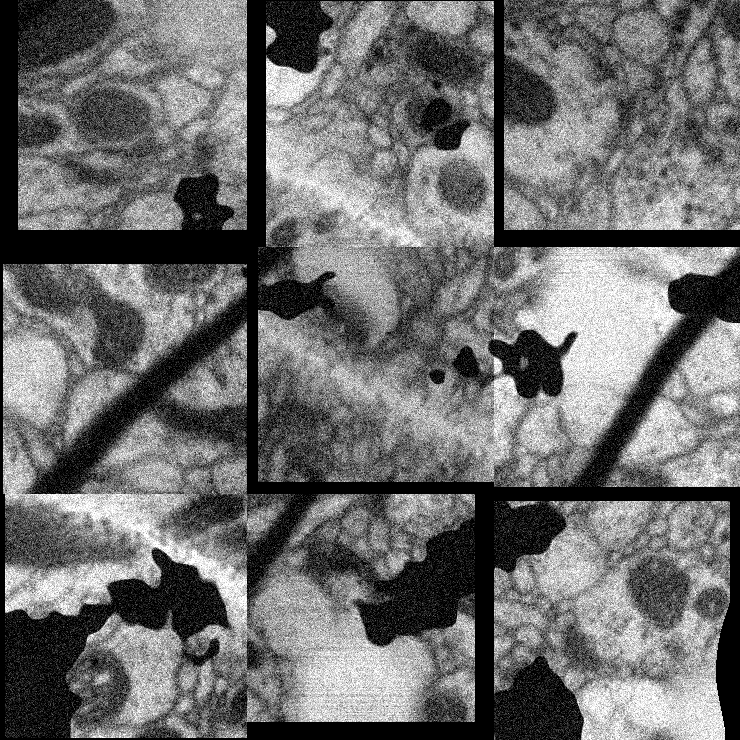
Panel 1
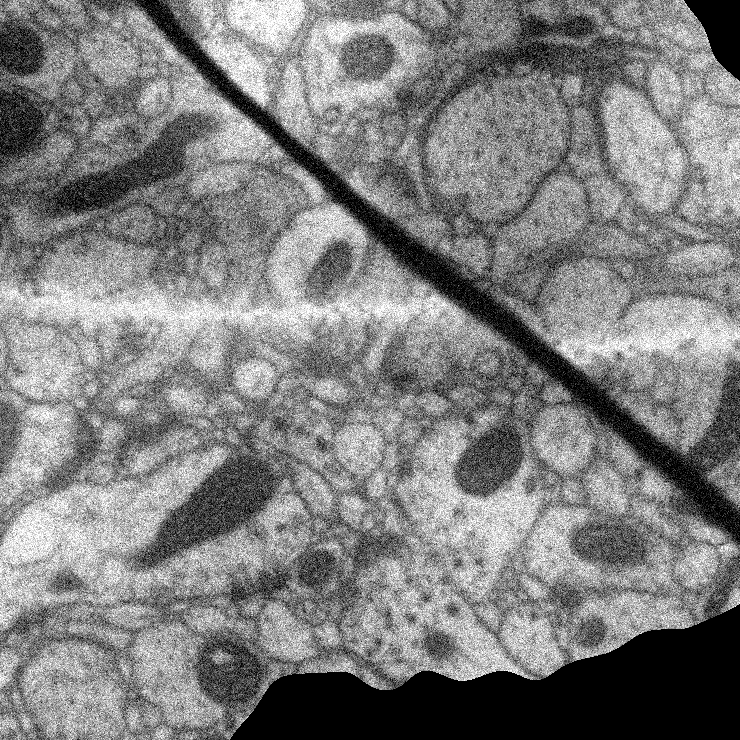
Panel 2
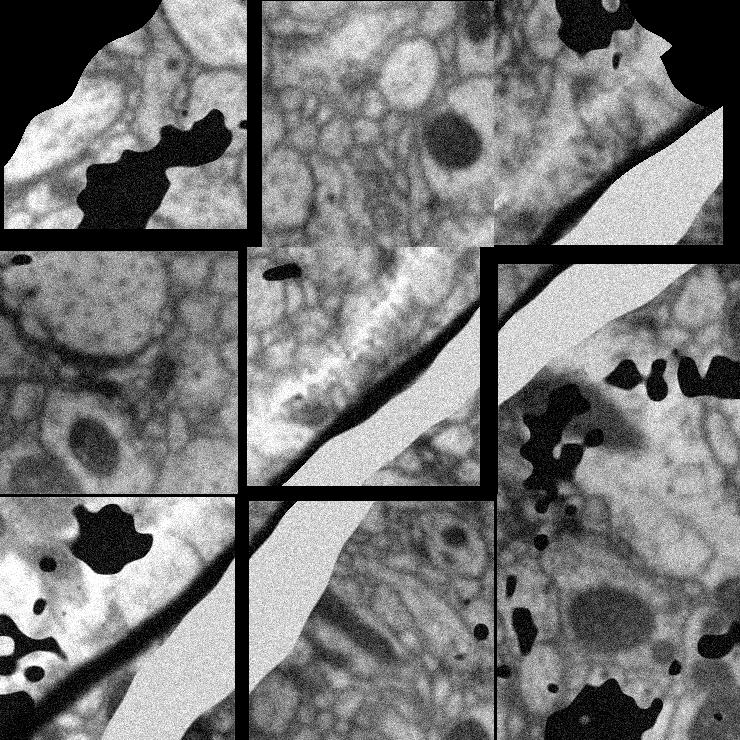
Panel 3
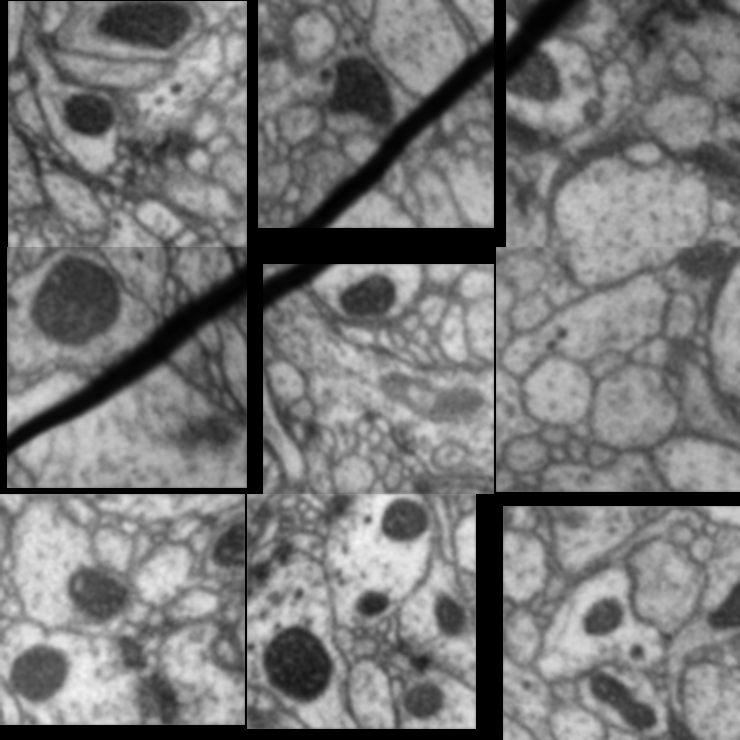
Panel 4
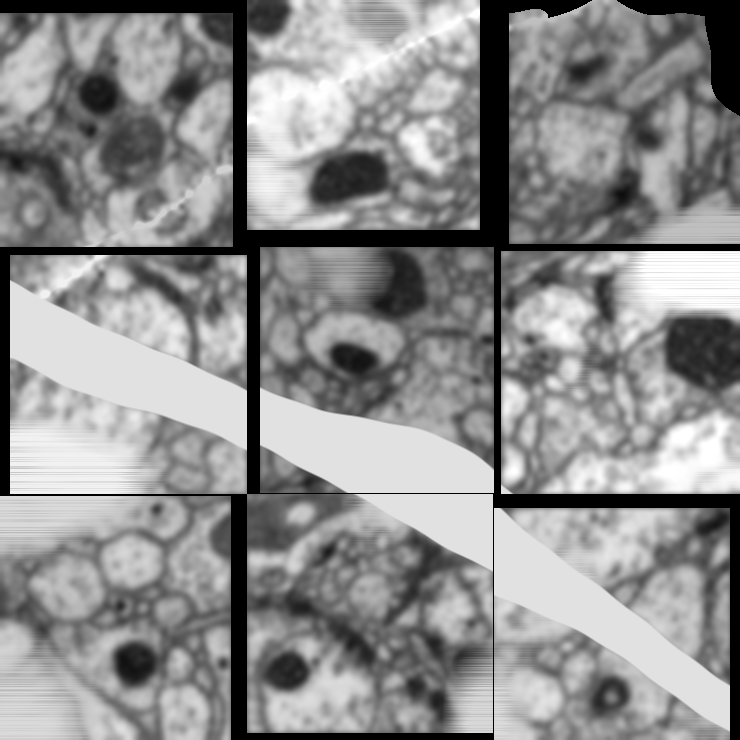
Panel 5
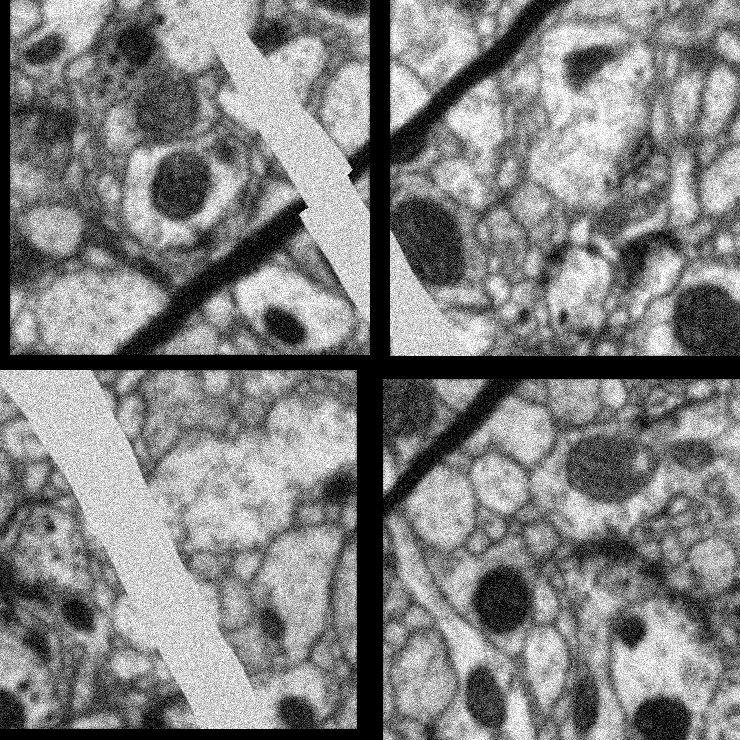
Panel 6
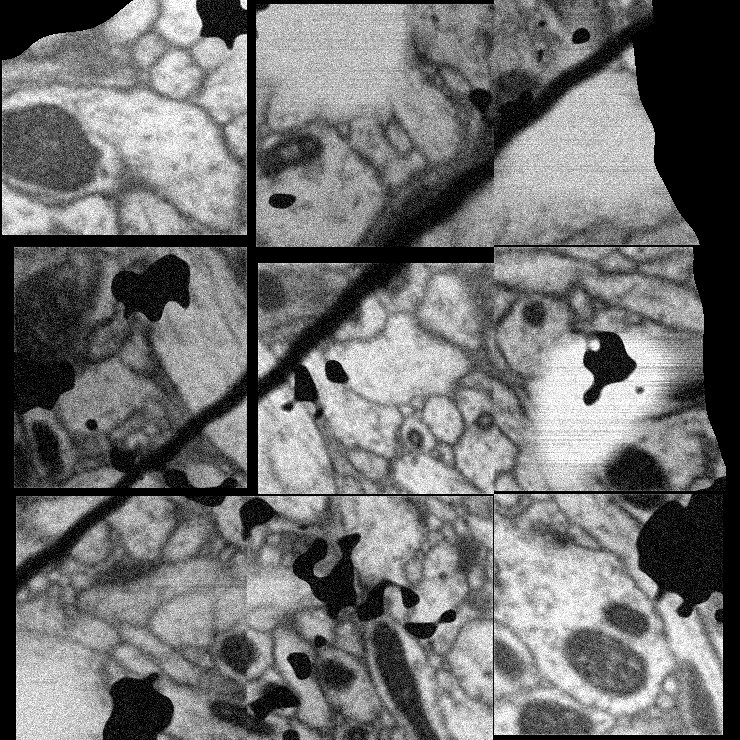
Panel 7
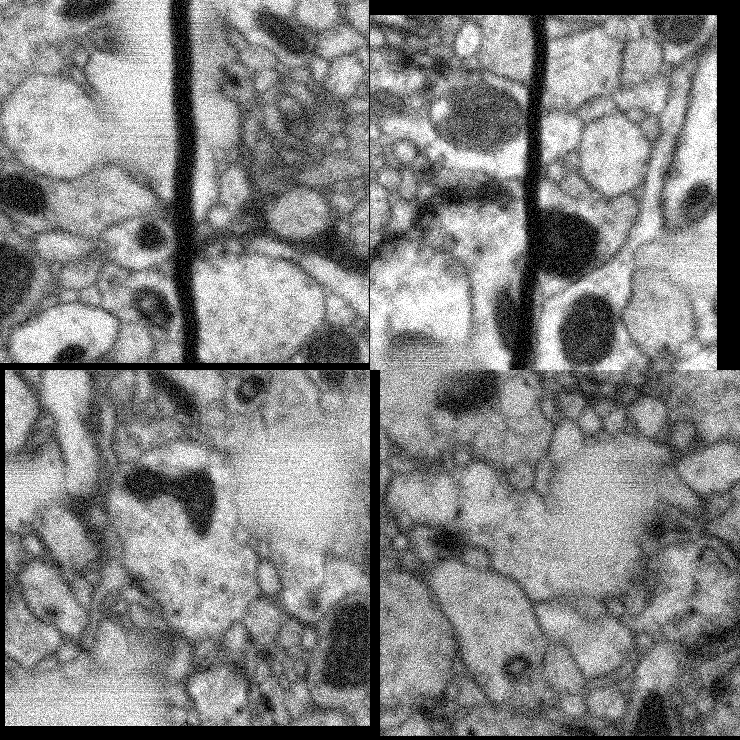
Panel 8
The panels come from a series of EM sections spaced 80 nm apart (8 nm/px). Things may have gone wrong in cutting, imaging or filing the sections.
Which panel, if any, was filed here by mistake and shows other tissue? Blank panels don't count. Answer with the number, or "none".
7

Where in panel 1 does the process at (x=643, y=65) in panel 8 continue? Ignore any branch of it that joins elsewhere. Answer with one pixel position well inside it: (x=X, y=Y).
(x=539, y=434)

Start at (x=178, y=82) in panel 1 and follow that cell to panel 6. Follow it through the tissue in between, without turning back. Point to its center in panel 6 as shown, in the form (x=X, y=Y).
(x=718, y=98)

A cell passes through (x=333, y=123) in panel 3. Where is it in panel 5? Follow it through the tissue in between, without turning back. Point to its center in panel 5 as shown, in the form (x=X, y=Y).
(x=172, y=610)

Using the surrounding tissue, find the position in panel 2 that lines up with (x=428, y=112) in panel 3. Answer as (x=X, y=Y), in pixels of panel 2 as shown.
(x=520, y=451)

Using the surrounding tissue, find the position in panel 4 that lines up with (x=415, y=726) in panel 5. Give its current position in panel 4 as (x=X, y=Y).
(x=279, y=594)

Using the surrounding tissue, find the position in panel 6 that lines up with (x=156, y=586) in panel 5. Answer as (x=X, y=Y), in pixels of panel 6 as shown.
(x=521, y=510)

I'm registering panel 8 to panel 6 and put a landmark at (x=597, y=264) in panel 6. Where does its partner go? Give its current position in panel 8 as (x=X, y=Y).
(x=203, y=680)

